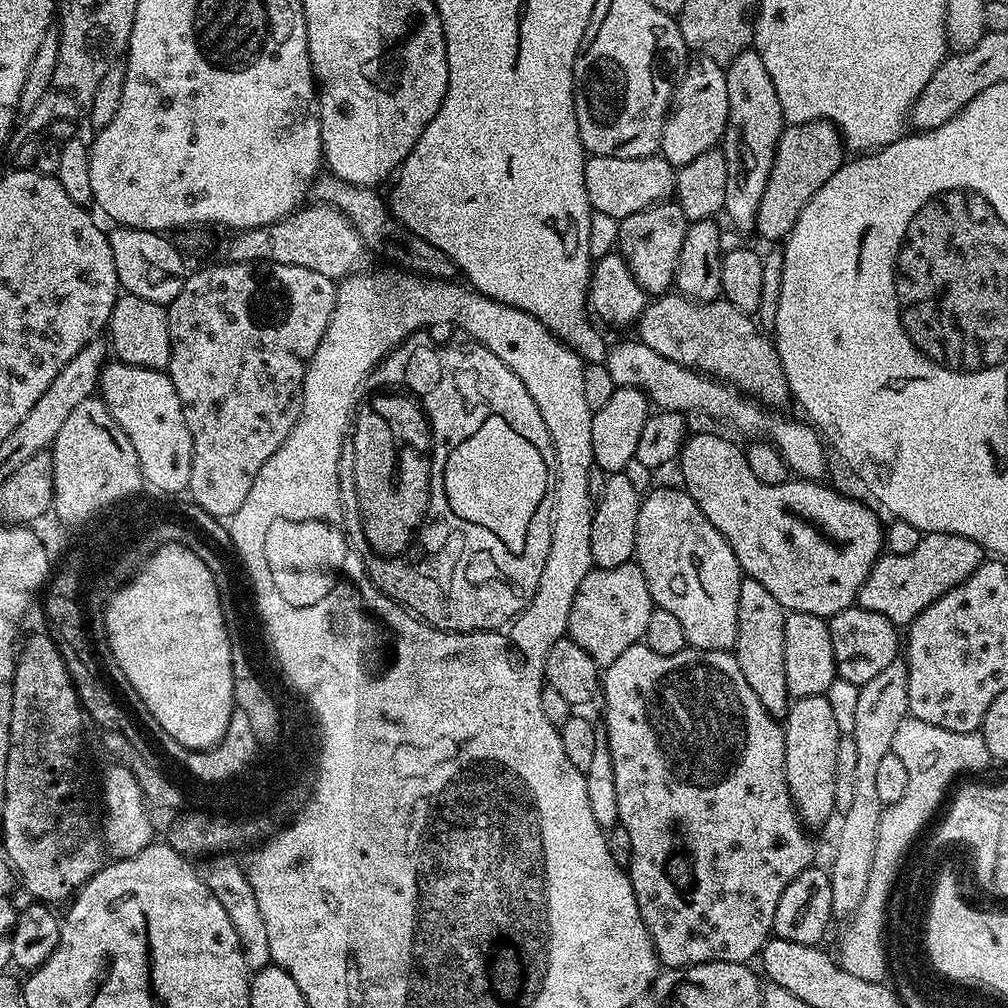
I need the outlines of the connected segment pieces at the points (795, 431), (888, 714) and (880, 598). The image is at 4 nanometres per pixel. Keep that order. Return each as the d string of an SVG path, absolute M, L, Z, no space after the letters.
M639 338L631 339L624 340L613 348L611 345L602 361L610 370L610 378L614 378L617 388L642 390L648 395L649 401L662 412L705 412L716 420L733 424L747 438L767 438L776 445L789 469L797 477L815 481L823 477L820 475L828 468L829 453L821 433L811 423L803 419L791 420L788 416L780 416L784 414L769 410L759 400L745 396L731 384L726 384L715 376L705 376L704 373L682 366L678 362L670 362L670 358L662 358L662 354L650 350L650 346L643 344Z
M897 658L881 670L870 682L859 685L858 710L854 714L854 730L850 733L851 747L856 753L854 758L854 798L850 801L850 810L842 814L844 820L840 824L840 837L836 840L836 853L832 856L832 868L828 872L830 878L830 890L832 891L832 915L833 917L851 917L858 910L862 898L866 894L866 886L870 882L870 874L874 866L874 850L878 842L878 828L880 819L884 813L885 805L880 804L880 767L884 759L892 752L894 742L894 730L909 715L908 711L908 665L903 659Z
M930 532L921 535L914 554L881 554L877 558L876 565L870 570L864 585L860 587L859 607L882 614L897 626L907 626L918 618L918 614L922 614L938 598L942 598L942 594L966 582L966 578L970 578L970 574L974 574L974 570L978 570L985 559L985 548L965 536L949 532Z

